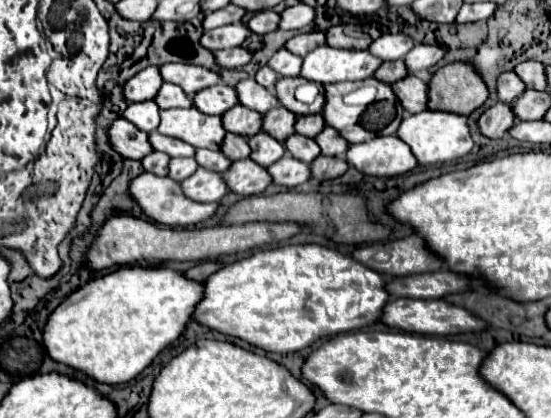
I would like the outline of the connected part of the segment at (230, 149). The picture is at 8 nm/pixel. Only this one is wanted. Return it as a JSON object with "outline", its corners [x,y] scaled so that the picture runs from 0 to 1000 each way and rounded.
{"outline":[[[408,321],[401,340],[401,368],[412,373],[416,383],[441,383],[452,378],[452,344],[441,325],[434,321]]]}

